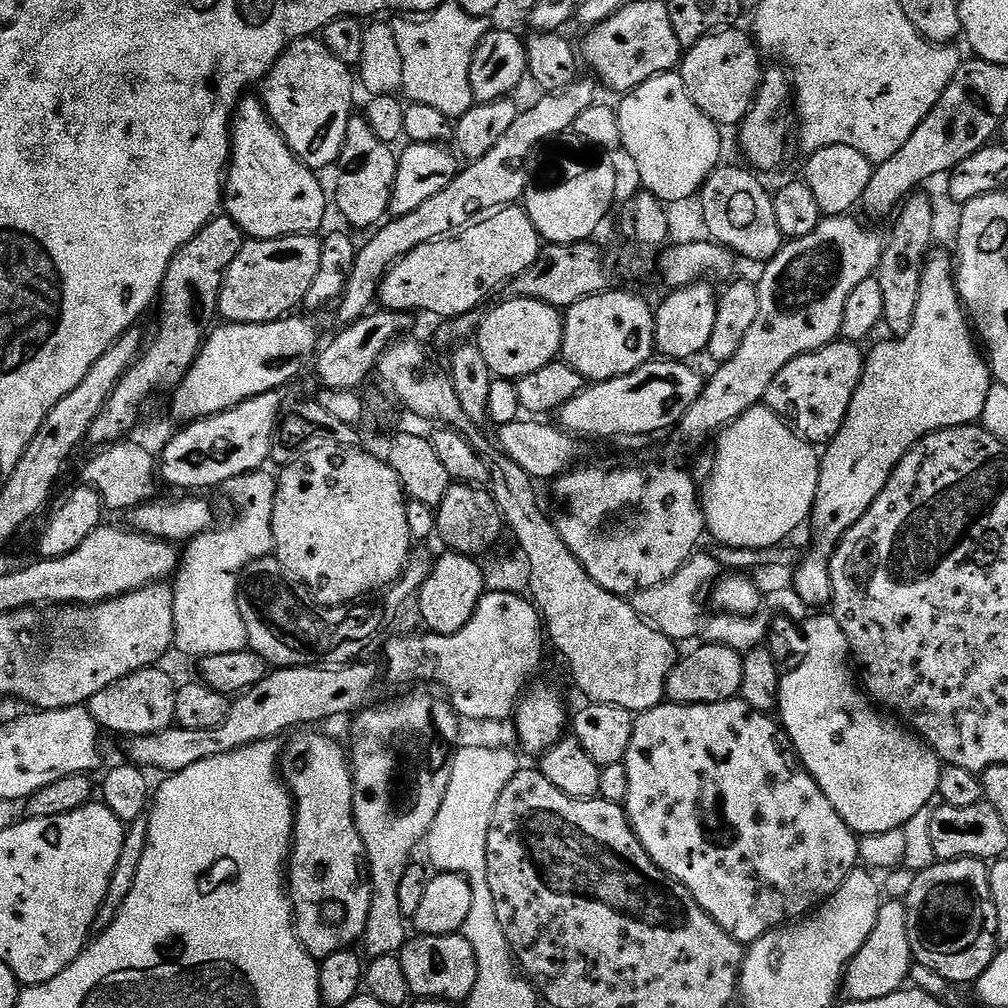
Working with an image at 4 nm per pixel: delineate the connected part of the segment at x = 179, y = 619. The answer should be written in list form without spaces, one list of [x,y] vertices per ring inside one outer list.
[[[268,470],[247,472],[227,480],[222,488],[228,491],[236,507],[236,517],[225,528],[213,526],[183,545],[180,566],[171,585],[174,594],[173,647],[177,653],[203,658],[247,649],[248,635],[236,595],[244,568],[250,566],[250,562],[273,555],[276,543],[272,523],[277,483],[277,477],[271,476]]]

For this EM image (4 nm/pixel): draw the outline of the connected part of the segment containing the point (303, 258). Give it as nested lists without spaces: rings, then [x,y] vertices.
[[[316,234],[283,236],[277,240],[245,239],[242,250],[238,250],[234,262],[230,262],[220,287],[219,319],[230,324],[265,324],[295,313],[303,305],[321,262],[322,239]]]

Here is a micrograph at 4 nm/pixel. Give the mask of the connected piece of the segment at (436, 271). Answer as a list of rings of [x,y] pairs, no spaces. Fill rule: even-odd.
[[[509,206],[502,208],[499,212],[494,212],[481,218],[477,224],[469,224],[463,232],[457,232],[451,236],[446,236],[443,240],[432,240],[429,244],[418,246],[414,250],[410,250],[410,254],[400,257],[400,259],[393,264],[390,271],[385,274],[384,281],[378,286],[379,303],[389,312],[406,312],[409,314],[417,314],[416,312],[433,312],[434,315],[440,316],[439,318],[451,318],[453,316],[461,316],[467,312],[477,311],[477,309],[481,307],[479,304],[482,303],[483,300],[503,282],[503,280],[504,283],[510,282],[518,274],[530,270],[530,266],[534,266],[534,262],[538,258],[541,247],[542,241],[538,234],[538,230],[534,226],[534,222],[530,222],[530,218],[523,207]]]

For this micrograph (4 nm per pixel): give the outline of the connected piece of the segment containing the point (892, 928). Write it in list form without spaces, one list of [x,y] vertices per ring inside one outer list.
[[[885,899],[880,905],[878,922],[874,922],[870,938],[866,938],[862,950],[858,950],[856,957],[848,963],[842,985],[843,995],[848,995],[849,1001],[858,1002],[874,1002],[878,998],[886,998],[886,994],[894,994],[909,983],[908,975],[912,968],[914,961],[910,950],[907,903]]]

